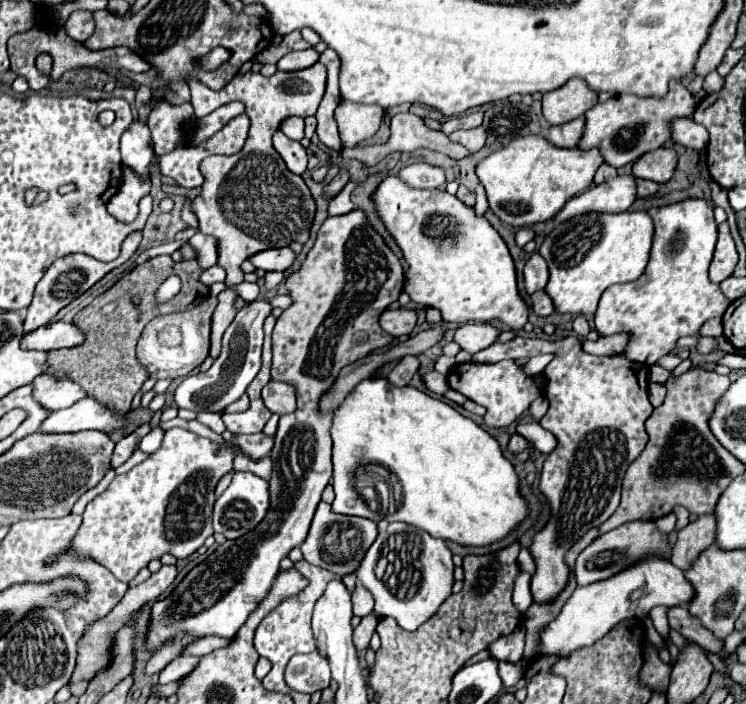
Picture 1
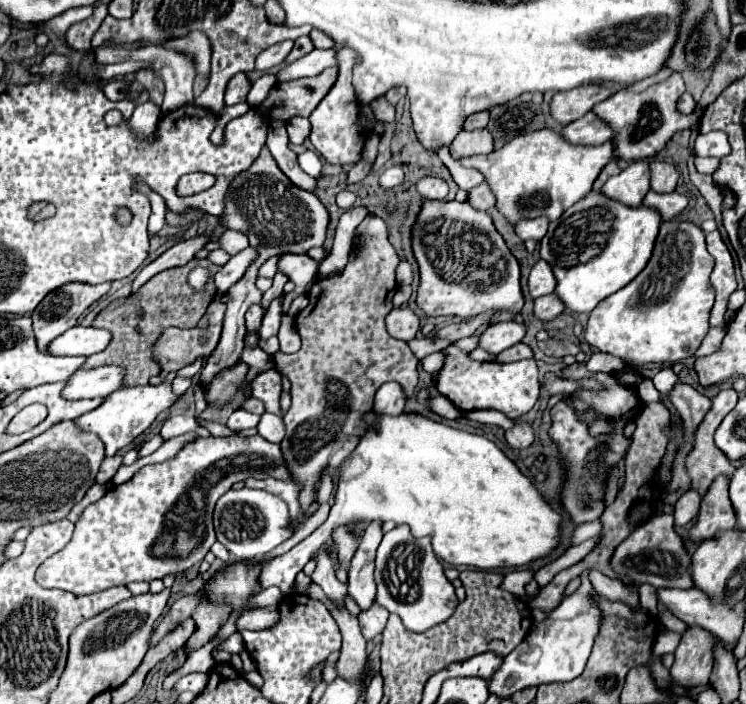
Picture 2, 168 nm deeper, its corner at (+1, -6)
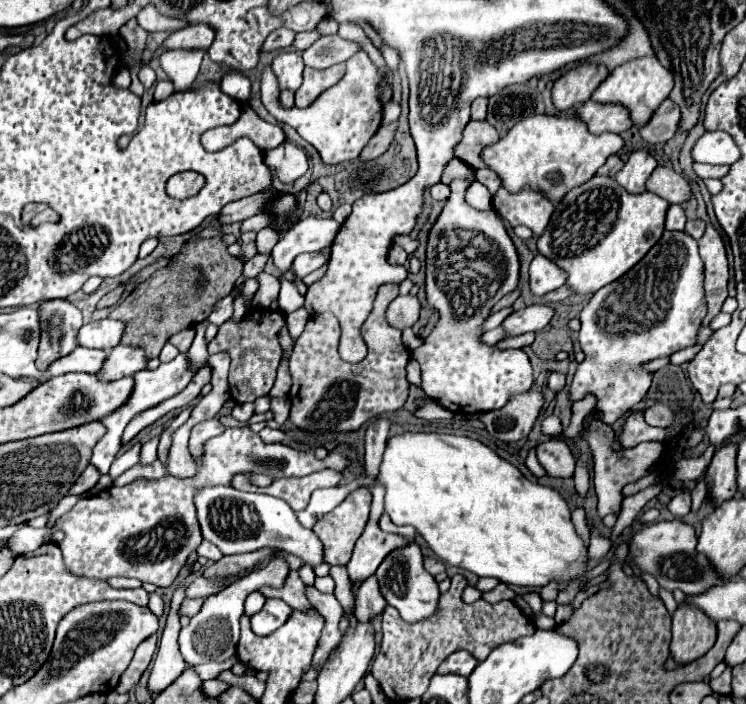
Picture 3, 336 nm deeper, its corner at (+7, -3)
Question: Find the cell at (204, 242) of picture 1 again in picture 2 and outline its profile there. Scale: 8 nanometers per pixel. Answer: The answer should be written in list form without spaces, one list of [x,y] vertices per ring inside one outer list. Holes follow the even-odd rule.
[[[228,229],[228,231],[222,235],[220,245],[222,245],[222,249],[224,249],[226,253],[236,255],[240,249],[246,249],[246,247],[248,247],[248,237],[246,237],[246,233],[242,233],[242,231]]]

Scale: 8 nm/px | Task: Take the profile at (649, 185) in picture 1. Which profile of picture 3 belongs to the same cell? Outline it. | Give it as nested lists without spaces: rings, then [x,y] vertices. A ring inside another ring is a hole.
[[[670,204],[668,212],[666,212],[666,228],[668,230],[684,230],[684,224],[686,224],[684,208],[678,204]]]

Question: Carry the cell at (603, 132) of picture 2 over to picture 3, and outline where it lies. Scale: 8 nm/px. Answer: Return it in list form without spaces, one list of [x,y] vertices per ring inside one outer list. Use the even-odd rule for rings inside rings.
[[[584,102],[580,108],[576,108],[574,116],[582,120],[592,134],[604,134],[604,132],[624,132],[632,126],[628,110],[620,104],[598,104],[598,102]]]

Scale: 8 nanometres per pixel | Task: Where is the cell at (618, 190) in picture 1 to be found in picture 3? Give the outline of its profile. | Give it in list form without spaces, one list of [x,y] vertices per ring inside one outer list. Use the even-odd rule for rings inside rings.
[[[636,150],[630,154],[628,162],[624,164],[624,168],[614,176],[614,180],[632,194],[642,194],[646,188],[646,180],[652,174],[652,170],[656,168],[656,160],[654,156],[650,156],[644,150]]]

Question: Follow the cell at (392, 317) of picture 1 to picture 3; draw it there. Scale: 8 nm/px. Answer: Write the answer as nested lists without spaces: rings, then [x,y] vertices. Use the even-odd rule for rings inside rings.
[[[398,296],[392,300],[392,304],[386,310],[386,320],[392,324],[392,328],[404,330],[412,328],[420,314],[420,302],[416,296]]]

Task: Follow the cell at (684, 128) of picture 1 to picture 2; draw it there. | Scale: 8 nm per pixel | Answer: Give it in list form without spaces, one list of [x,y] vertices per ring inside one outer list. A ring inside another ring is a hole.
[[[710,131],[710,133],[700,133],[696,139],[696,155],[698,157],[726,157],[730,155],[730,143],[728,135],[724,131]]]

